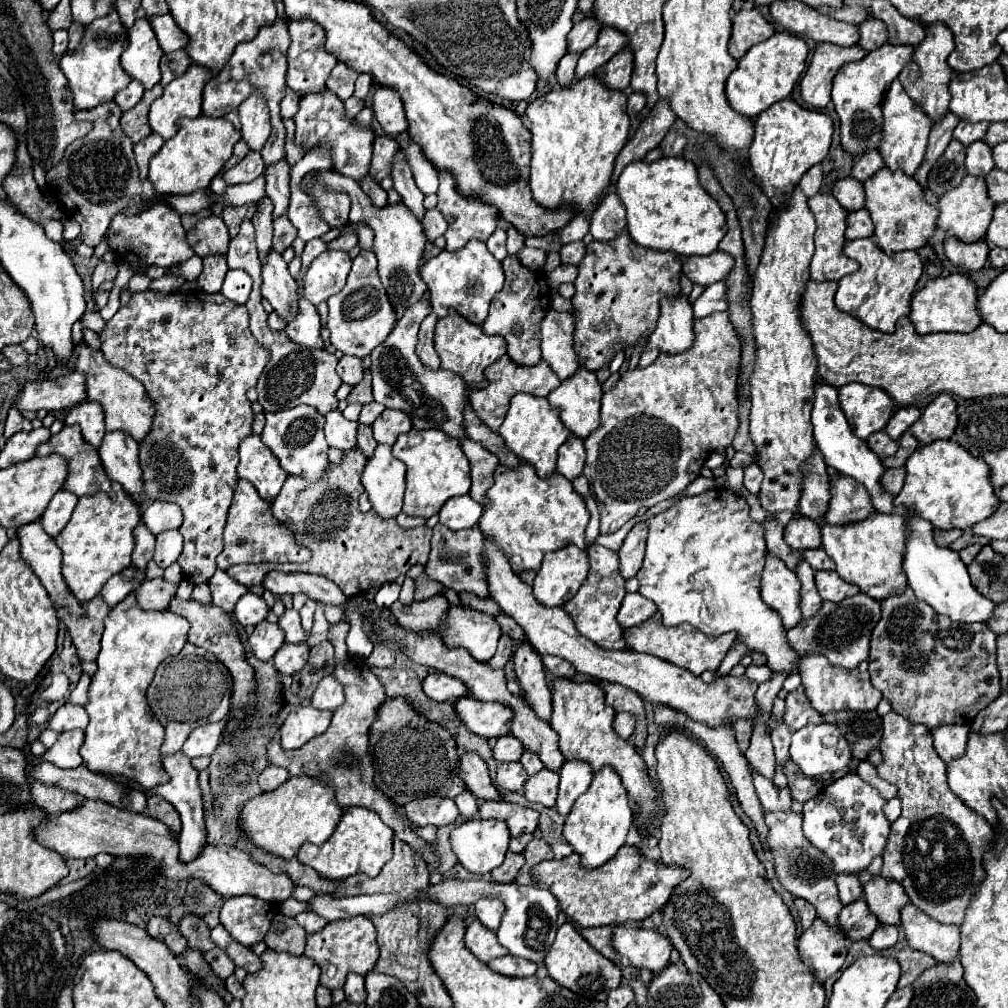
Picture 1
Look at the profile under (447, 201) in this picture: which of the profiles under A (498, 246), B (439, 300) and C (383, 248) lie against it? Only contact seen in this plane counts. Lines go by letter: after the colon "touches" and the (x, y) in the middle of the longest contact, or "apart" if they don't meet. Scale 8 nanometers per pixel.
A: touches (492, 233)
B: touches (465, 244)
C: apart

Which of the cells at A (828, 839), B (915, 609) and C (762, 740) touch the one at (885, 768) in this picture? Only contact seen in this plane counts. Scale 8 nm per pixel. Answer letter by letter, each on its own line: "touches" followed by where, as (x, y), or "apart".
A: touches (886, 839)
B: touches (910, 721)
C: apart

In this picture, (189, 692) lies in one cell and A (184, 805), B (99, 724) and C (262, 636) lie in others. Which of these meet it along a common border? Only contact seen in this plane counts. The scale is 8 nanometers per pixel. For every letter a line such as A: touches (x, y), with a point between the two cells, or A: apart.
A: touches (172, 754)
B: touches (148, 701)
C: apart

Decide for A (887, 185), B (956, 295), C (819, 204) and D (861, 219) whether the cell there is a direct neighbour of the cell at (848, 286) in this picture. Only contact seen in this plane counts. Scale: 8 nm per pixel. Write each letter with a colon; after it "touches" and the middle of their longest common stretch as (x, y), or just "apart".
A: touches (886, 251)
B: touches (910, 303)
C: touches (850, 258)
D: touches (859, 239)

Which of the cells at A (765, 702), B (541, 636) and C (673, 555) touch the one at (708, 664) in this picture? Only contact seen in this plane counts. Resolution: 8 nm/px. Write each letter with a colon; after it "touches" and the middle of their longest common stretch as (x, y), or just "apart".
A: apart
B: touches (664, 660)
C: touches (695, 628)

